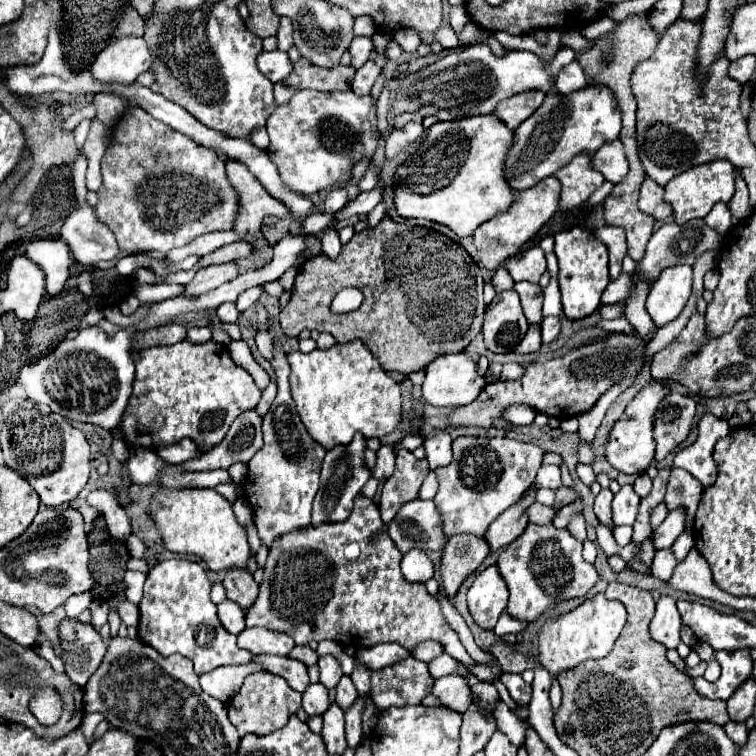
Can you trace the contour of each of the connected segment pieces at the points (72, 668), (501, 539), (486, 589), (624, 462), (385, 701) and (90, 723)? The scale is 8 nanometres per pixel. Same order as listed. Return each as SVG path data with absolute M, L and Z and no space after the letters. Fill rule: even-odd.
M64 620L60 624L60 640L66 674L76 686L82 688L100 666L106 654L106 644L92 624L76 620Z
M528 490L514 506L510 506L486 532L488 544L492 550L498 550L502 546L508 546L512 540L516 540L524 528L528 526L528 508L536 502L536 490Z
M496 566L486 568L474 580L468 590L468 608L474 622L484 628L492 630L508 604L508 588Z
M648 382L636 398L628 404L622 418L614 424L608 444L606 444L606 460L624 474L644 474L652 460L654 460L654 438L652 438L652 414L656 412L656 406L660 400L668 394L668 388L660 382Z
M408 656L394 666L372 672L370 696L378 710L386 710L390 706L420 704L432 692L432 686L434 678L426 662Z
M86 714L86 716L82 718L80 728L82 728L84 738L88 740L88 744L92 744L92 742L94 742L94 730L96 730L96 726L98 726L102 720L104 720L104 716L102 716L102 714Z

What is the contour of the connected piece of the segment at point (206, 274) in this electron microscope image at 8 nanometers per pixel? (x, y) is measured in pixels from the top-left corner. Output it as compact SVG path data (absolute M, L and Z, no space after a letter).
M220 264L220 266L208 266L196 272L196 276L184 286L182 296L186 298L196 298L200 294L206 294L214 288L218 288L224 282L230 282L238 276L238 268L236 264Z

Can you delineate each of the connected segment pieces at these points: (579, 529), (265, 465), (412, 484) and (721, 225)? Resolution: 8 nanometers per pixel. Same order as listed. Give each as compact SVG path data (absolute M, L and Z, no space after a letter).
M580 512L572 514L566 528L568 528L568 532L572 532L572 536L576 536L576 540L580 540L580 542L586 540L586 524L584 524L584 516Z
M274 340L274 360L272 368L276 370L276 384L278 384L278 396L274 404L270 406L268 414L264 416L262 432L264 432L264 446L248 462L248 478L244 482L246 498L254 510L254 524L258 528L258 536L264 542L264 546L272 546L280 536L310 526L310 514L312 514L312 500L318 492L318 478L322 460L326 456L326 450L312 440L312 436L306 432L298 412L296 404L290 396L290 364Z
M400 450L396 454L396 470L390 480L382 486L382 500L380 500L380 514L382 514L382 530L388 530L388 524L396 516L396 512L402 508L402 504L416 500L418 490L430 472L426 460L414 458L410 450Z
M716 204L714 210L704 218L704 222L714 228L718 234L726 234L730 228L732 228L732 222L730 222L730 212L728 212L728 204Z

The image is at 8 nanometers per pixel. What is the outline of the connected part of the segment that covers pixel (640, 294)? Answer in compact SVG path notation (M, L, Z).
M644 282L644 288L636 288L638 292L634 292L634 296L628 300L626 306L626 318L630 320L630 324L640 332L642 342L648 342L654 338L656 334L656 324L652 322L652 318L648 316L644 304L646 304L646 294L648 294L648 284Z

